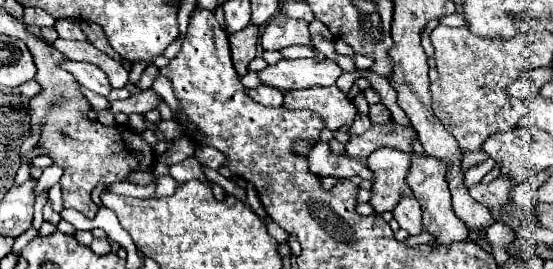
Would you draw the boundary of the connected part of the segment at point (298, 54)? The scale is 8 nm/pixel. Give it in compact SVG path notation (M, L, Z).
M290 46L290 48L280 50L280 54L284 58L312 58L314 56L312 48L308 48L308 46Z

